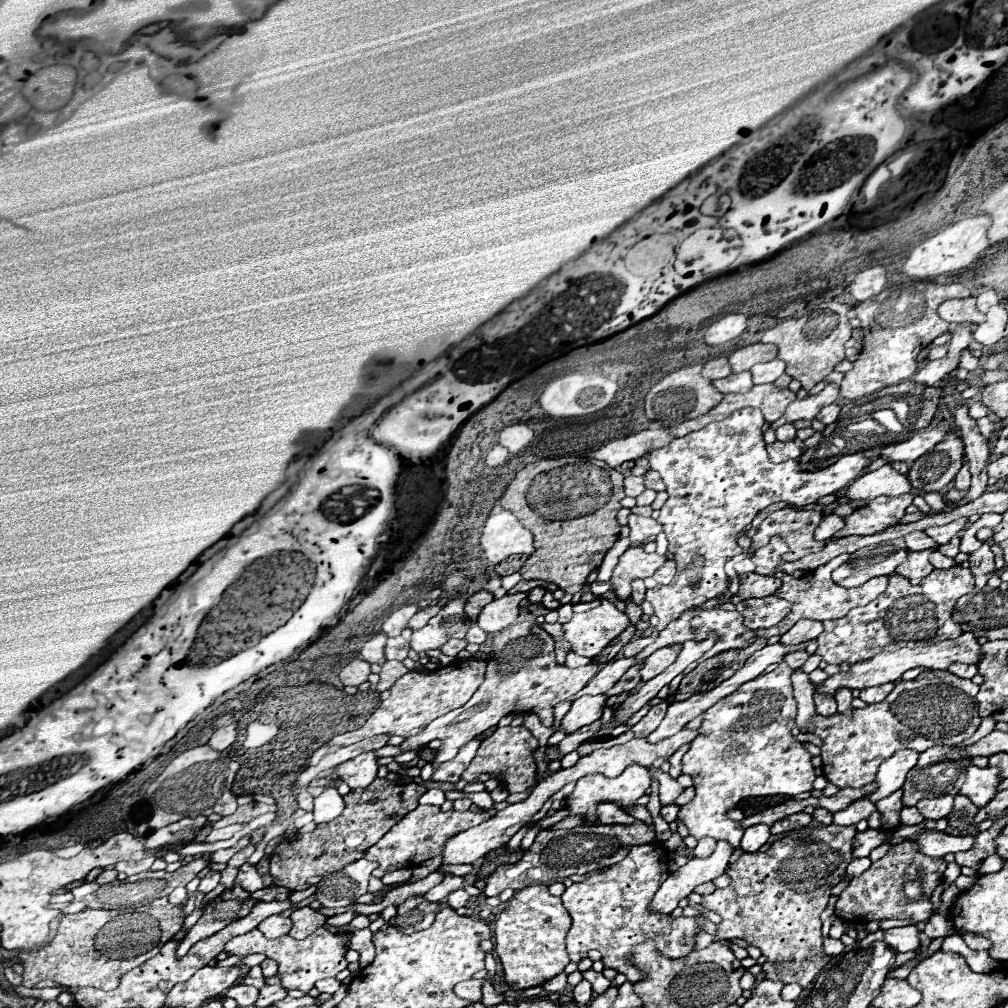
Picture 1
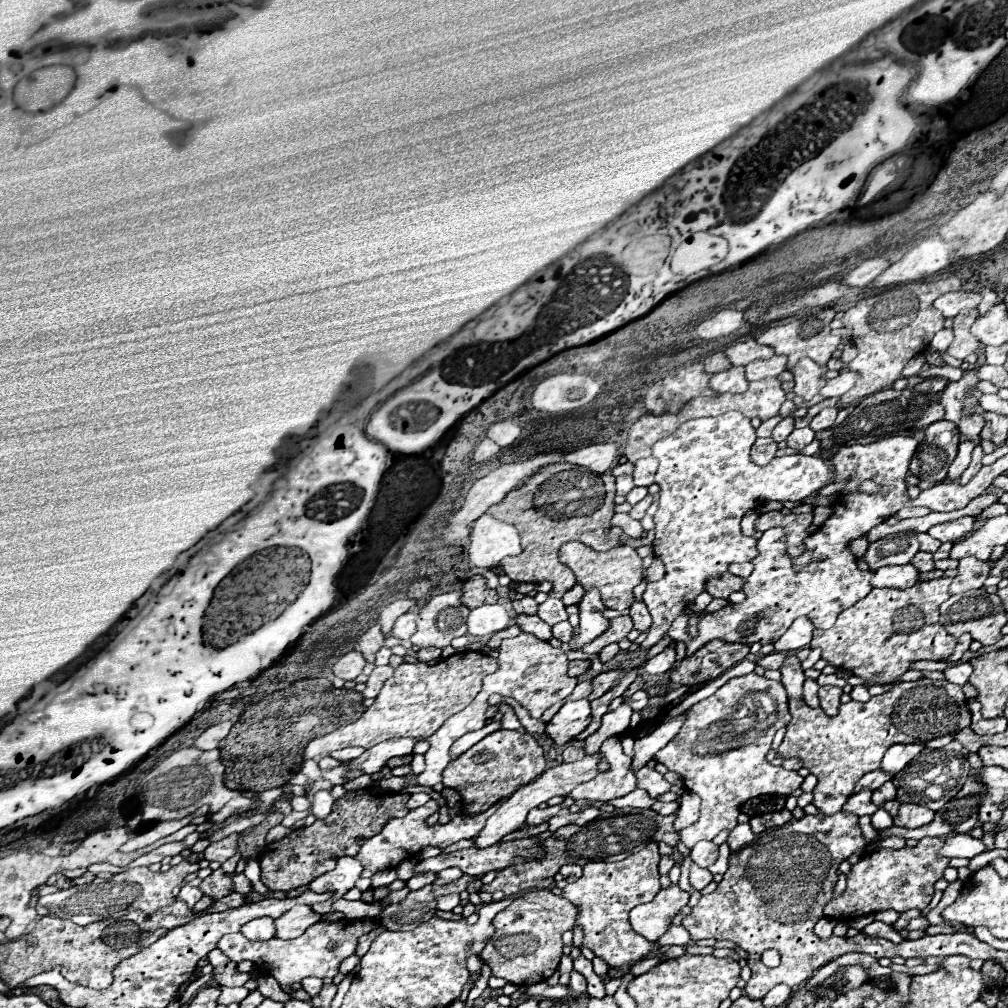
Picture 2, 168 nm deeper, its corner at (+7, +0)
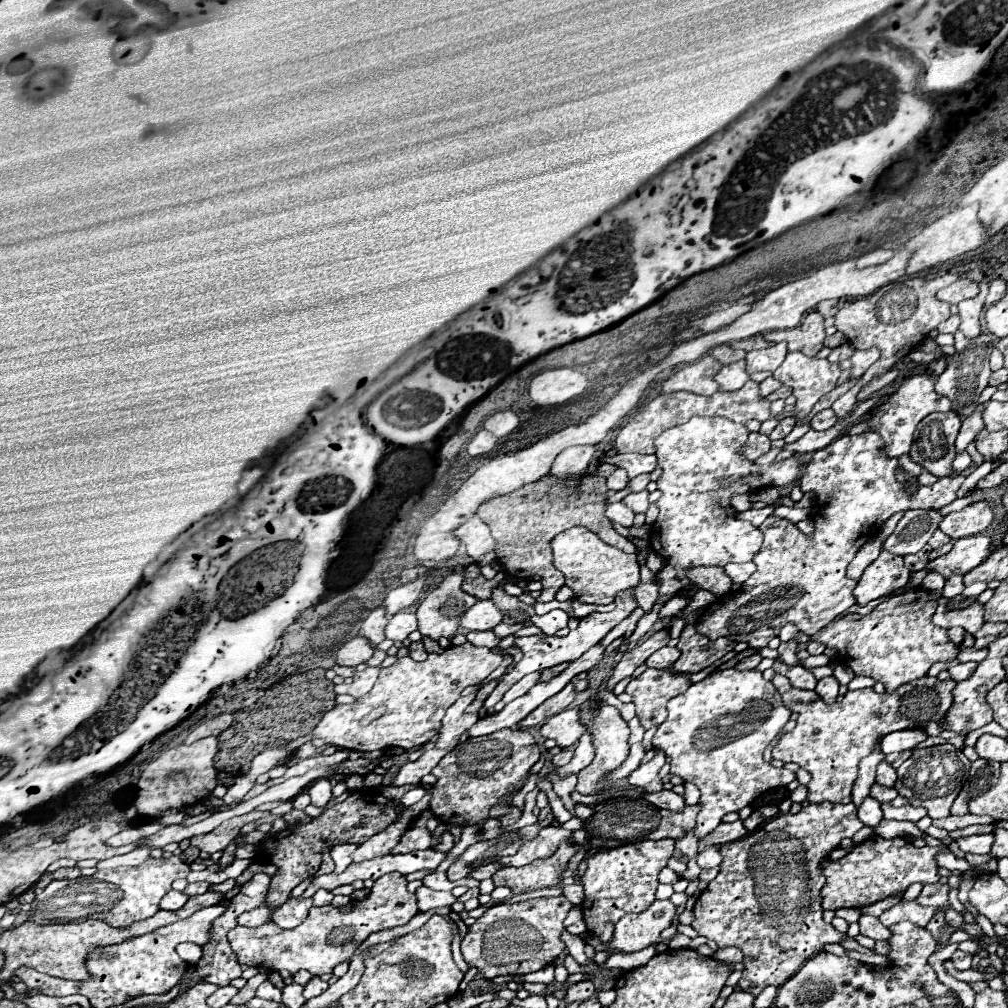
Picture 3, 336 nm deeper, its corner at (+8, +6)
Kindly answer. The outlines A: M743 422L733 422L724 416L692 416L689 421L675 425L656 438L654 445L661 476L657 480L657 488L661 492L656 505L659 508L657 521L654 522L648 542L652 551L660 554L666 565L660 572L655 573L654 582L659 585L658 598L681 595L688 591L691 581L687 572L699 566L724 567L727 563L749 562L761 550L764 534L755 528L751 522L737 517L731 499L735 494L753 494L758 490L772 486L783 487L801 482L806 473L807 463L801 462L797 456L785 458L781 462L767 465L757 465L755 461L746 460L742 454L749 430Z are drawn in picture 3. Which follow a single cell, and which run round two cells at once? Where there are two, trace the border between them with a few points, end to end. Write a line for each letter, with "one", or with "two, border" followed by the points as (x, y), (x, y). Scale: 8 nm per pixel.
A: one

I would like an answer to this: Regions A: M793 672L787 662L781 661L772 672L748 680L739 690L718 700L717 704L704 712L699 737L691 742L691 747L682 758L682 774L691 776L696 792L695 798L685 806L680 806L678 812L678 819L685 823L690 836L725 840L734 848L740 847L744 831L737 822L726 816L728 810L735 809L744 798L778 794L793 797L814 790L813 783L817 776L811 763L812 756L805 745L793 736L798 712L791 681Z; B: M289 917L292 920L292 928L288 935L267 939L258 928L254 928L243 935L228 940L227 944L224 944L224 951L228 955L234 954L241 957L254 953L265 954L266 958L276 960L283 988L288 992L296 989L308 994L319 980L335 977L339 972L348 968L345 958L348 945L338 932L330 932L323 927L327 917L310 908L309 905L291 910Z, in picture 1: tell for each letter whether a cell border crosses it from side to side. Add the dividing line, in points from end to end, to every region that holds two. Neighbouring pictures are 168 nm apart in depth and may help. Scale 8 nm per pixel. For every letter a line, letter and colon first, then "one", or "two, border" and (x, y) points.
A: one
B: two, border (322, 927), (318, 927), (300, 939), (288, 935)

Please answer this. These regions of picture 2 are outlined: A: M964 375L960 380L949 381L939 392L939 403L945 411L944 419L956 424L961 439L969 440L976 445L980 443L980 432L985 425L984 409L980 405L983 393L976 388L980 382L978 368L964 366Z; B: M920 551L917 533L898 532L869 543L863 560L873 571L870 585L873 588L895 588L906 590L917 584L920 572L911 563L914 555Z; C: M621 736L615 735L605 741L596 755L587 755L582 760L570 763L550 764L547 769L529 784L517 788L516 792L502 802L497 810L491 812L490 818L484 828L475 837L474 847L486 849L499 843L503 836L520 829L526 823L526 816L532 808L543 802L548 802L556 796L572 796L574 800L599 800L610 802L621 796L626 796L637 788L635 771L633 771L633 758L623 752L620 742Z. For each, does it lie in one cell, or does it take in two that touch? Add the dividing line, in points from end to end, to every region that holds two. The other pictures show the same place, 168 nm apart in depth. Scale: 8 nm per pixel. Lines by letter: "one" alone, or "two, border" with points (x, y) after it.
A: one
B: two, border (910, 563), (884, 565), (877, 567), (873, 571)
C: two, border (599, 752), (607, 767), (587, 781), (580, 783), (570, 794)

